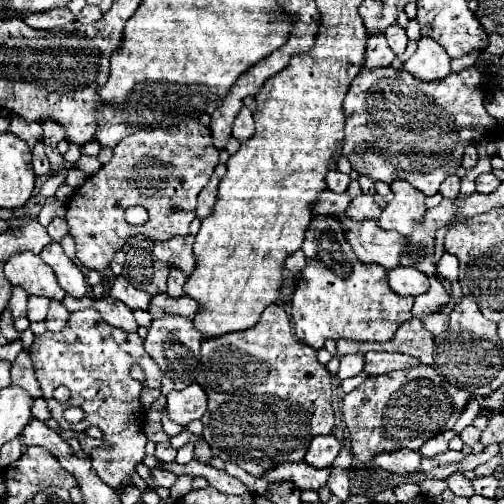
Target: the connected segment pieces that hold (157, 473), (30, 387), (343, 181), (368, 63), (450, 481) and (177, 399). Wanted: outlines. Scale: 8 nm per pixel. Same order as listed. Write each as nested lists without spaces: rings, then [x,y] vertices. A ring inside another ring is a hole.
[[[152,469],[152,477],[154,477],[154,483],[160,485],[160,487],[172,487],[178,479],[178,475],[174,475],[172,471],[166,471],[166,469]]]
[[[24,351],[12,363],[12,383],[20,385],[22,389],[26,389],[32,397],[40,397],[42,395],[40,383],[36,383],[36,373],[32,371],[32,361]]]
[[[328,171],[326,175],[326,185],[332,191],[346,191],[348,183],[350,183],[350,175],[344,175],[340,171]]]
[[[372,35],[368,37],[368,45],[366,45],[366,59],[364,59],[364,67],[366,69],[374,69],[374,67],[388,67],[394,61],[394,51],[388,47],[386,37],[380,35]]]
[[[454,473],[454,475],[450,475],[450,477],[444,479],[444,481],[446,481],[448,489],[450,489],[454,495],[460,495],[460,497],[470,497],[470,495],[474,495],[474,489],[472,489],[470,481],[464,479],[460,473]]]
[[[192,383],[182,391],[168,393],[168,417],[182,427],[194,419],[200,419],[206,411],[206,405],[208,399],[198,383]]]

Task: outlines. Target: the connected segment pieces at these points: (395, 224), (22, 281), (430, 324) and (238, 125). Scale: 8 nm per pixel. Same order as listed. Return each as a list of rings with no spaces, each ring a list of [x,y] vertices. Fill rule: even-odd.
[[[394,181],[390,189],[394,191],[394,199],[384,207],[378,225],[382,229],[394,229],[400,235],[410,235],[412,227],[424,217],[426,195],[414,189],[408,181]]]
[[[22,251],[6,261],[4,273],[12,285],[24,287],[30,295],[44,295],[48,299],[64,299],[64,289],[56,283],[52,267],[48,267],[32,251]]]
[[[440,311],[440,313],[432,315],[432,317],[428,317],[428,319],[424,321],[424,327],[426,327],[428,331],[432,331],[432,333],[442,333],[442,331],[448,329],[448,323],[450,323],[450,317]]]
[[[242,107],[240,113],[234,119],[234,127],[232,127],[232,135],[240,141],[252,137],[254,131],[254,119],[252,119],[252,111],[248,107]]]

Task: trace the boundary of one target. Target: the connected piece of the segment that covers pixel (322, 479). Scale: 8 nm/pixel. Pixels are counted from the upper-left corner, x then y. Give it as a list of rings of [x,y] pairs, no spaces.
[[[288,461],[288,463],[278,463],[276,467],[268,469],[262,479],[266,479],[268,483],[284,483],[290,481],[294,483],[298,489],[312,489],[318,491],[320,487],[324,487],[330,479],[332,469],[328,471],[320,471],[316,467],[312,467],[306,461]]]

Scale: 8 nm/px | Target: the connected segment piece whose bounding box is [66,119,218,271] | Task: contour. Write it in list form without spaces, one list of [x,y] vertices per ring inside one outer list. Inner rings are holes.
[[[198,119],[124,137],[114,147],[112,159],[74,191],[66,211],[80,263],[86,269],[102,271],[130,235],[146,235],[158,241],[188,235],[188,227],[196,217],[196,197],[216,165],[218,149],[212,145],[210,129]],[[132,205],[142,205],[148,211],[150,217],[144,225],[130,225],[124,219],[124,211]]]

